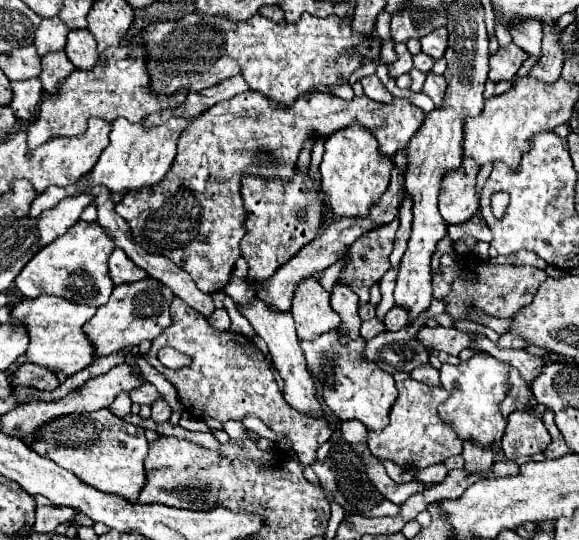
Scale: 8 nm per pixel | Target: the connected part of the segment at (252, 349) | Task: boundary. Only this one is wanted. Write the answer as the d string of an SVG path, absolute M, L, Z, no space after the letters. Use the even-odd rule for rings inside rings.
M173 298L171 302L171 318L173 324L161 332L159 338L153 340L153 346L147 354L139 354L139 358L147 360L153 368L157 368L177 390L179 402L189 410L195 420L219 420L221 424L229 420L243 420L249 414L261 418L277 436L289 438L293 442L293 450L299 454L301 464L309 466L317 460L317 448L331 438L331 428L325 420L315 420L303 414L297 414L285 400L275 382L269 364L265 362L265 354L253 344L251 338L235 334L235 332L219 332L209 326L207 318L197 310L189 308L181 298ZM163 346L171 346L177 352L183 352L191 358L191 364L179 370L165 368L157 360L157 352Z

